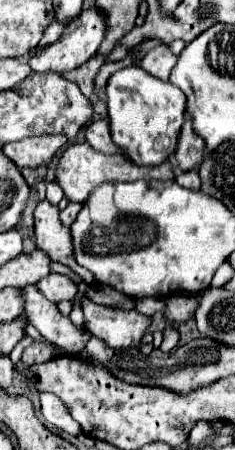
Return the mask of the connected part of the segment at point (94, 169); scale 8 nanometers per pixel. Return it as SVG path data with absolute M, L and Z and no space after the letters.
M74 143L68 145L60 159L58 159L58 167L56 167L56 183L62 187L64 195L68 197L68 201L76 201L76 203L84 203L88 199L88 195L102 183L116 183L116 181L138 181L138 179L160 179L160 181L168 181L172 179L172 169L170 163L162 163L158 167L138 167L134 163L130 163L126 157L122 155L102 155L96 153L88 143Z

